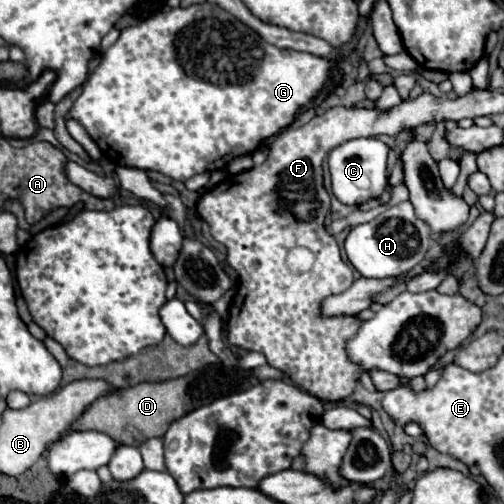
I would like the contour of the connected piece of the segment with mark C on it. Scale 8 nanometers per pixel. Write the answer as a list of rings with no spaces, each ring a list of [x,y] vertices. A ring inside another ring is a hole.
[[[372,137],[350,139],[350,141],[334,147],[328,155],[328,167],[330,167],[332,191],[334,191],[336,199],[350,207],[368,203],[370,199],[378,199],[388,185],[386,159],[388,159],[388,145],[378,139],[372,139]]]

